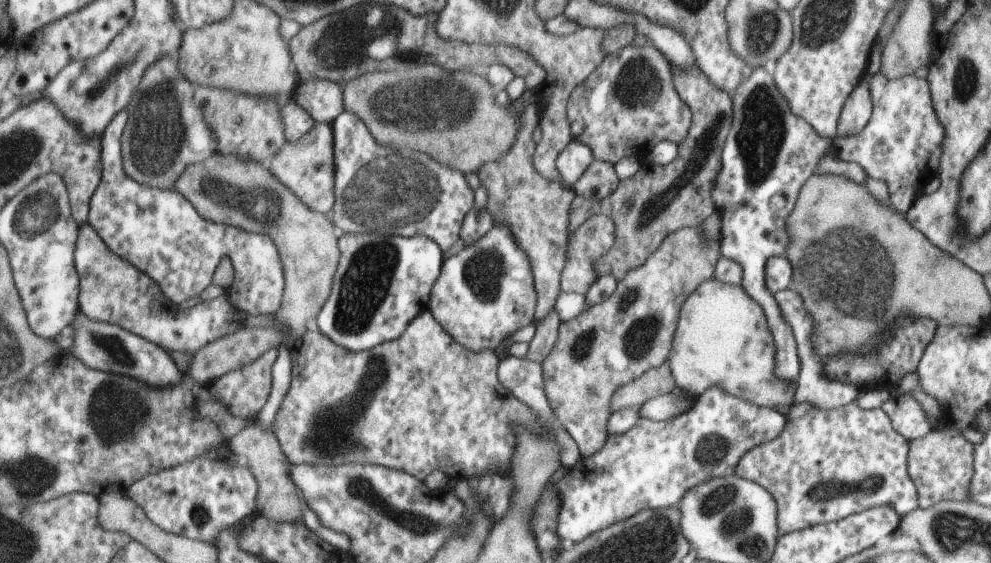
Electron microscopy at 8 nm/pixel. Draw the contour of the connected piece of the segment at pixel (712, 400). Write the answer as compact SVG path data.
M718 386L708 388L697 397L695 405L676 418L665 421L639 418L628 432L620 436L607 435L607 443L604 444L604 448L600 448L600 452L596 452L596 456L581 458L581 461L574 464L568 474L554 486L560 498L556 534L568 545L578 544L589 536L595 535L596 532L631 519L643 510L676 507L692 488L711 478L723 477L726 474L725 470L728 470L728 465L738 460L740 462L740 459L752 448L776 440L786 427L785 416L777 410L772 407L756 406L748 400L736 398Z

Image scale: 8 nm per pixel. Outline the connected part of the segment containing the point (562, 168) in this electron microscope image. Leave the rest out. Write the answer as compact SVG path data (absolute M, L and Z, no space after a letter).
M574 140L572 144L559 155L558 168L564 178L564 185L568 187L574 186L580 180L594 160L590 146Z

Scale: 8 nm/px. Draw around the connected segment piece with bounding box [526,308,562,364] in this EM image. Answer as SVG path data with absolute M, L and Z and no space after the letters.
M556 308L544 318L537 321L538 333L535 338L529 342L526 359L530 362L541 364L543 360L552 352L556 340L558 340L558 329L560 328L560 316Z

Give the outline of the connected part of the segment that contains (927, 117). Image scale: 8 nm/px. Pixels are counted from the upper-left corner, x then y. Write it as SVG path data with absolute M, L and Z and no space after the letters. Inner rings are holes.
M874 74L870 78L870 96L872 96L872 114L862 132L852 136L836 136L833 139L835 154L840 160L862 166L872 178L884 180L889 188L889 202L897 213L905 215L921 197L930 179L939 175L939 162L943 156L943 142L947 129L939 123L935 106L931 100L930 82L927 78L904 75L889 79L884 74Z

